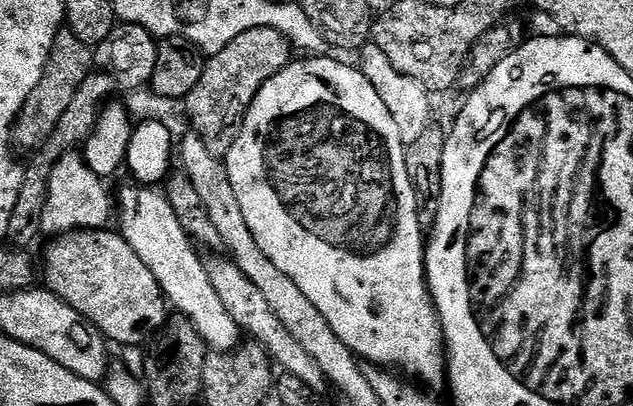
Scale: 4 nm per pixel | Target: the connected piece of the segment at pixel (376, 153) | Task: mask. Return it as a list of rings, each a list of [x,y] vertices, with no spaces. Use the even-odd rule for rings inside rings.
[[[301,57],[298,63],[297,60],[290,62],[288,67],[275,73],[275,77],[271,77],[271,81],[263,85],[263,89],[259,89],[235,137],[235,145],[231,145],[224,157],[227,177],[231,177],[235,197],[239,197],[239,209],[243,209],[247,229],[251,229],[259,249],[263,249],[275,269],[287,273],[287,277],[291,277],[291,281],[295,281],[295,285],[303,289],[307,301],[311,301],[311,305],[315,305],[319,313],[323,313],[331,329],[335,329],[335,337],[339,337],[339,341],[343,341],[343,345],[347,345],[347,349],[351,349],[358,360],[375,363],[386,369],[400,369],[406,376],[414,375],[409,377],[429,389],[444,388],[447,383],[445,336],[441,334],[441,321],[437,317],[437,309],[433,306],[429,285],[425,281],[427,239],[419,225],[417,194],[411,185],[411,177],[405,164],[407,144],[399,137],[399,125],[395,125],[391,113],[387,113],[387,105],[383,105],[379,93],[375,93],[375,85],[367,81],[363,72],[356,66],[348,67],[337,59],[321,58],[325,57]]]

